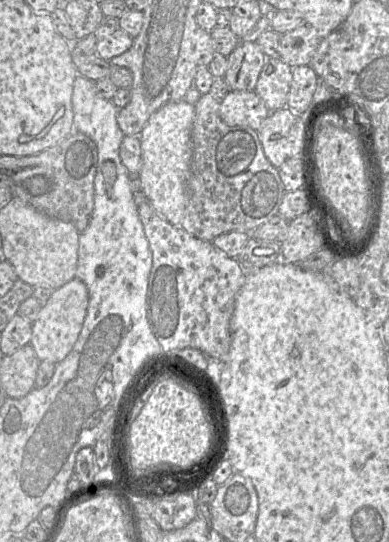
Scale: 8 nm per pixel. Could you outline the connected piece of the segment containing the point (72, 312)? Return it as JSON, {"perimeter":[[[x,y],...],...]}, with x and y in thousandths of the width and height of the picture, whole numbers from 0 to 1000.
{"perimeter":[[[190,513],[141,533],[82,598],[77,637],[108,664],[147,672],[165,664],[193,638],[224,579],[229,544],[221,526]]]}

